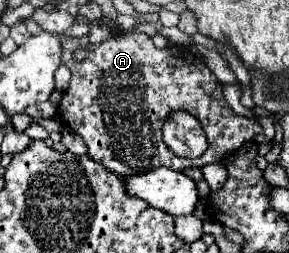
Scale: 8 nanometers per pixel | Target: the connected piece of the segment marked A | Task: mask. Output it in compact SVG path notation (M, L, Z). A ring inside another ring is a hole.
M134 27L118 31L112 39L98 45L90 43L88 59L76 63L72 51L86 45L86 39L88 35L64 37L62 65L72 71L72 81L62 95L58 113L62 121L84 139L88 155L104 165L104 169L128 177L162 165L174 171L202 167L206 163L224 161L244 141L252 141L262 133L258 119L242 117L232 111L222 93L224 83L220 83L206 63L188 47L168 45L166 49L156 49L152 37L136 33ZM180 109L194 115L200 125L204 125L204 133L208 133L208 149L196 159L174 155L162 141L162 127L168 115Z

